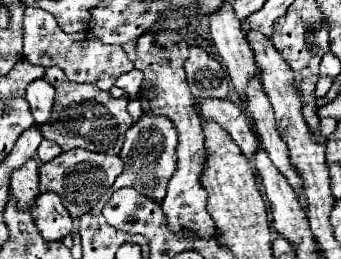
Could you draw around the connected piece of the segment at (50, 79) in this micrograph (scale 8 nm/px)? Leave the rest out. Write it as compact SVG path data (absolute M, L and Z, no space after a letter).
M56 66L46 70L46 82L56 88L56 102L54 122L50 126L42 126L44 138L58 142L62 150L84 148L98 154L120 154L124 134L134 124L132 116L126 110L128 98L112 98L110 92L98 90L98 86L74 84L66 80L62 70Z

